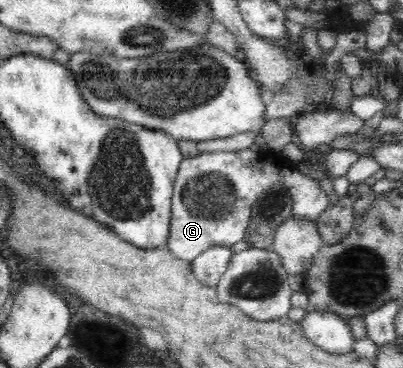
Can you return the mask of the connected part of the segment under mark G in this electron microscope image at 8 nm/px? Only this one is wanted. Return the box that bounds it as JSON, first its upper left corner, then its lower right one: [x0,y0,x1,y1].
[167,148,332,262]

